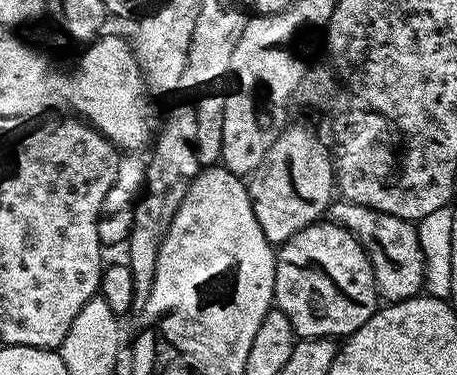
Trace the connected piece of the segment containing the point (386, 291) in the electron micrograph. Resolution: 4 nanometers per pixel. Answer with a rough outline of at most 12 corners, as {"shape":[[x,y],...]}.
{"shape":[[342,198],[330,223],[349,229],[371,263],[380,301],[424,291],[412,221]]}

